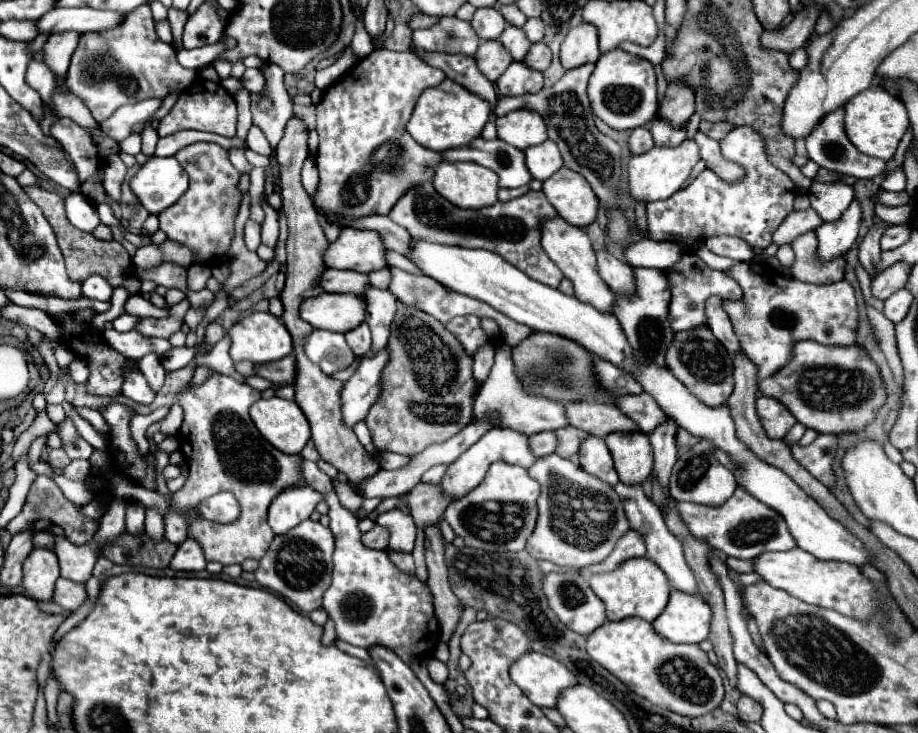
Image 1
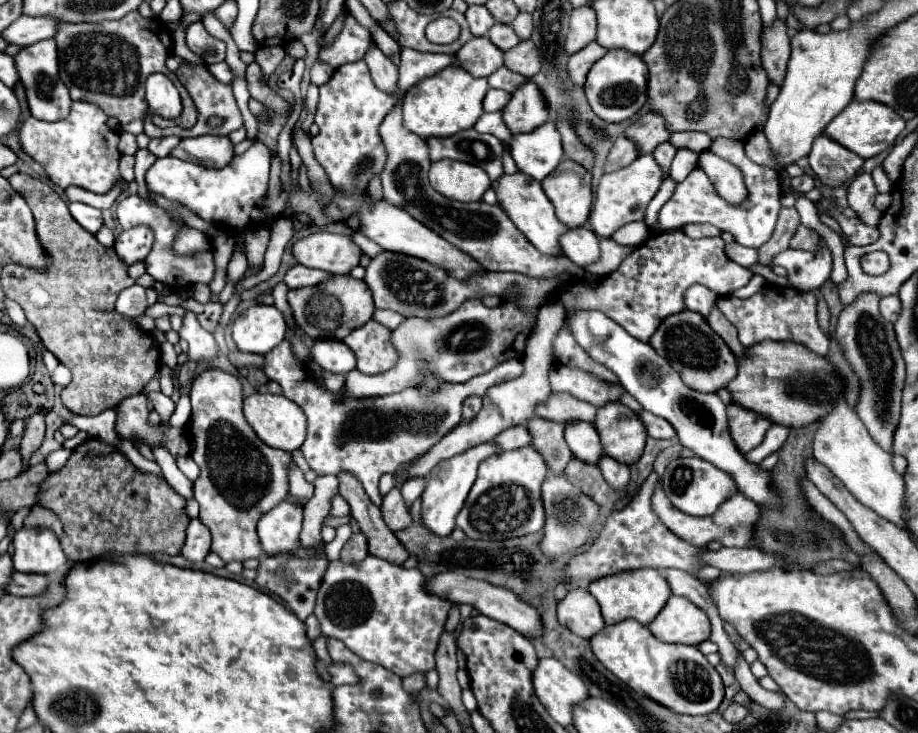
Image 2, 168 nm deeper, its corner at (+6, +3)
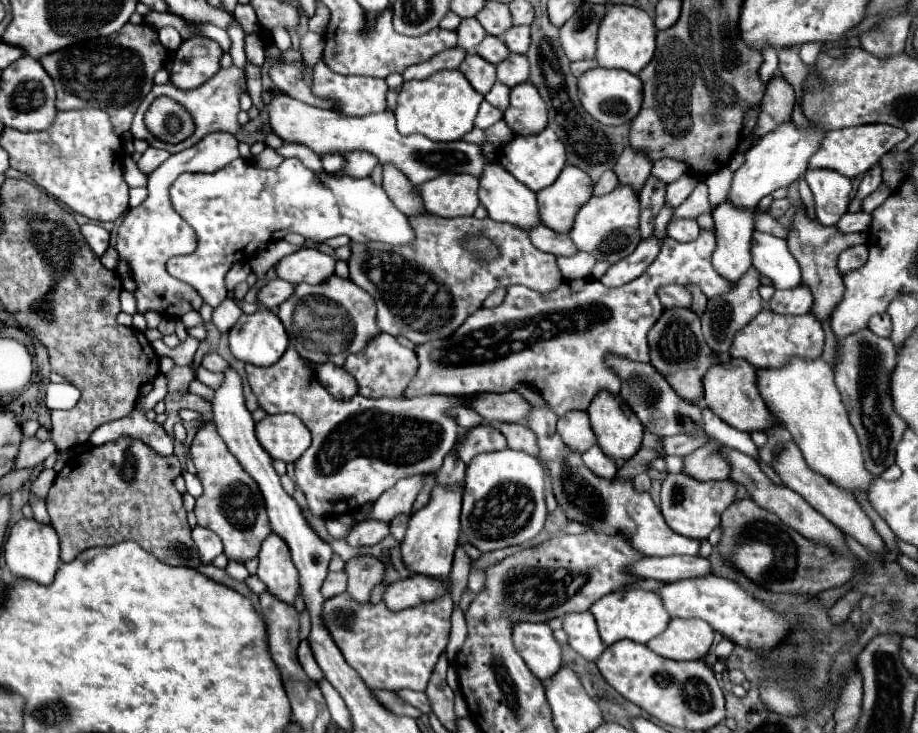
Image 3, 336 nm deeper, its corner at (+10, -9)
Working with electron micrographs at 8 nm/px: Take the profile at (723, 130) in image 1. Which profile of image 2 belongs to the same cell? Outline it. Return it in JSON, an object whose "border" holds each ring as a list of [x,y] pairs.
{"border":[[[683,131],[683,133],[673,133],[669,137],[671,145],[677,149],[689,149],[693,153],[703,153],[703,149],[709,149],[711,139],[703,133],[697,131]]]}

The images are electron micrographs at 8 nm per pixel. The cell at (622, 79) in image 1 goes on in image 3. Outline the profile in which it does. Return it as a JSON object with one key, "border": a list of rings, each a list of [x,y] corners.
{"border":[[[595,67],[587,71],[583,77],[579,77],[579,99],[583,103],[583,109],[589,111],[593,119],[597,119],[603,125],[623,125],[635,119],[635,115],[641,109],[643,101],[643,85],[637,75],[623,71],[623,69],[601,69]]]}

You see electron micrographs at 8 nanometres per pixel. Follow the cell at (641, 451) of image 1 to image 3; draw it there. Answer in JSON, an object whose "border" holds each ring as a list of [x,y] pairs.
{"border":[[[599,391],[597,397],[591,401],[591,407],[587,409],[591,429],[597,435],[597,445],[605,451],[605,455],[613,461],[619,459],[631,459],[637,455],[641,449],[641,439],[643,439],[643,425],[639,419],[631,413],[627,403],[621,399],[621,395],[611,395],[607,391]]]}

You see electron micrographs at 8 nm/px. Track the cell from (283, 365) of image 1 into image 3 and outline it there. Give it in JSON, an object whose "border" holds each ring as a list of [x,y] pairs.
{"border":[[[211,353],[211,355],[205,355],[203,357],[203,361],[201,361],[201,365],[205,367],[205,369],[209,369],[209,371],[227,371],[227,361],[225,359],[221,359],[217,353]]]}

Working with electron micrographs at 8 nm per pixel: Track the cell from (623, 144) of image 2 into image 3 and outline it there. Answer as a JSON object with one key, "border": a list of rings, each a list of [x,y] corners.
{"border":[[[607,169],[607,171],[601,175],[601,179],[595,183],[595,195],[605,195],[605,193],[613,191],[617,185],[619,185],[619,179],[617,179],[615,171],[613,171],[613,169]]]}

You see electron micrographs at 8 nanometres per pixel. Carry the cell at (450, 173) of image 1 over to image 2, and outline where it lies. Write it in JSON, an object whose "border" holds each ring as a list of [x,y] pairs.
{"border":[[[449,159],[431,165],[429,181],[437,193],[455,201],[481,201],[491,185],[489,175],[481,167]]]}

